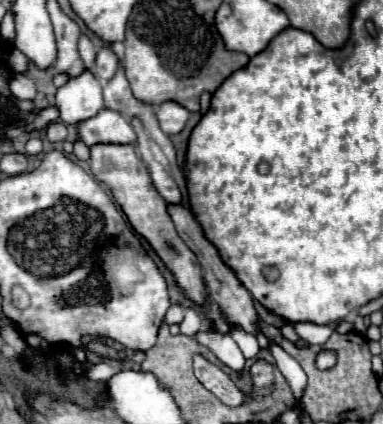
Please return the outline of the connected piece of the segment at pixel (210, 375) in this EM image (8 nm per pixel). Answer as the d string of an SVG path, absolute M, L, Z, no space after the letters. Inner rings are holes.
M196 357L194 359L194 375L224 405L238 407L242 403L244 395L234 387L234 383L230 381L230 377L220 367L208 363L204 357Z

